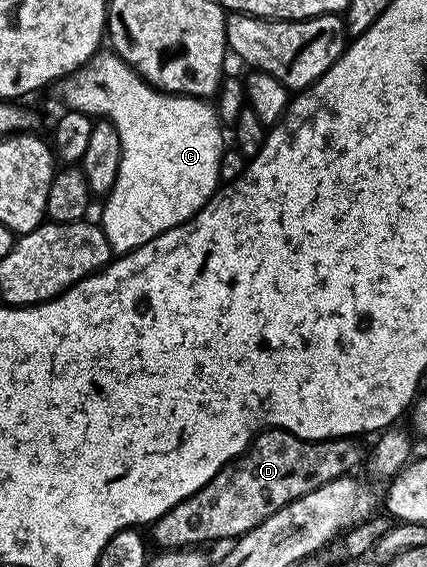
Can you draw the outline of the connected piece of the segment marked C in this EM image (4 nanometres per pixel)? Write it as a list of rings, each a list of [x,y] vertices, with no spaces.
[[[110,49],[95,53],[88,64],[65,76],[60,85],[65,108],[93,117],[106,117],[107,122],[118,129],[118,141],[122,141],[118,177],[112,192],[103,200],[104,212],[98,218],[99,226],[104,228],[104,236],[113,252],[133,251],[146,245],[146,241],[154,241],[154,237],[166,233],[166,229],[174,229],[192,219],[205,207],[209,197],[216,194],[220,183],[218,165],[226,150],[226,143],[220,132],[220,115],[209,100],[196,99],[193,95],[172,95],[152,87]]]

